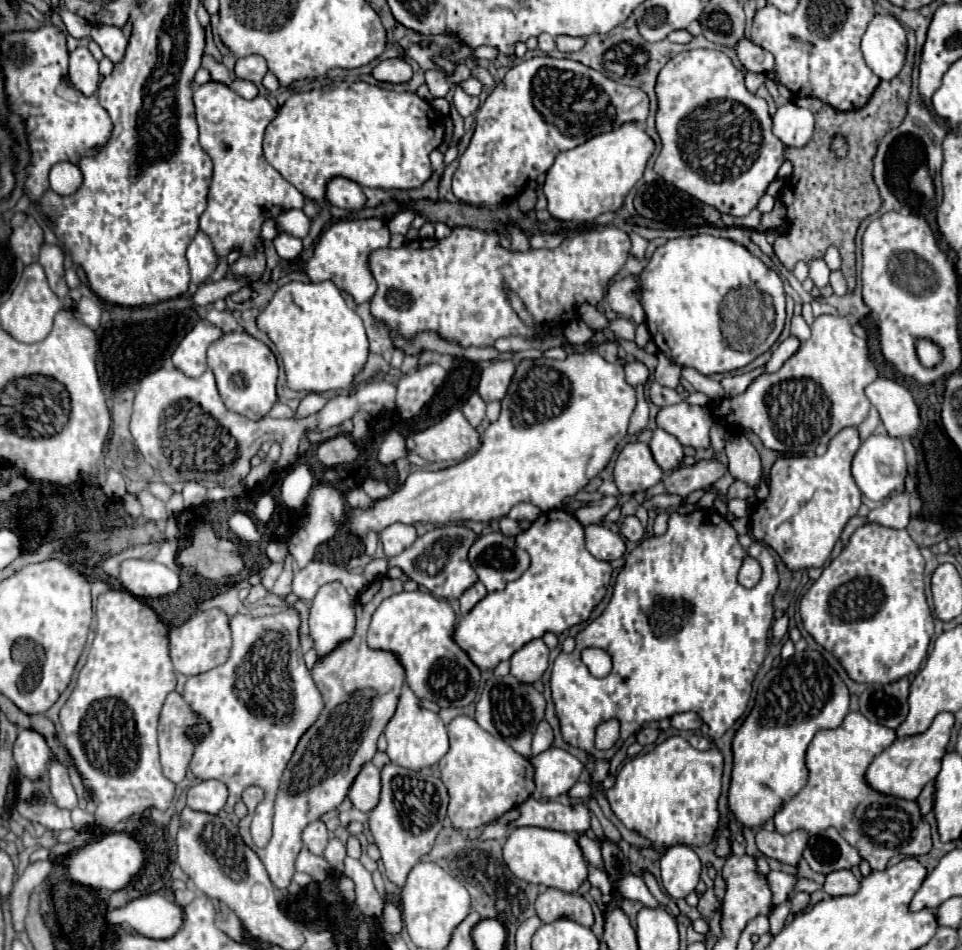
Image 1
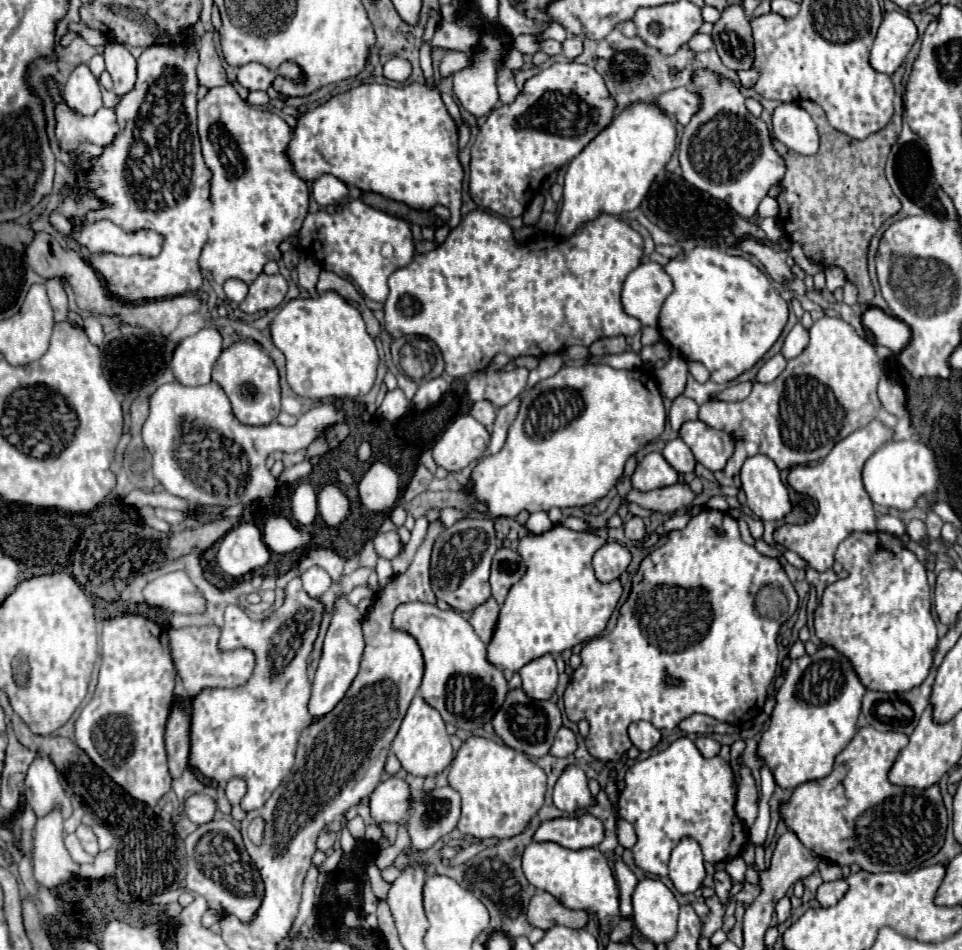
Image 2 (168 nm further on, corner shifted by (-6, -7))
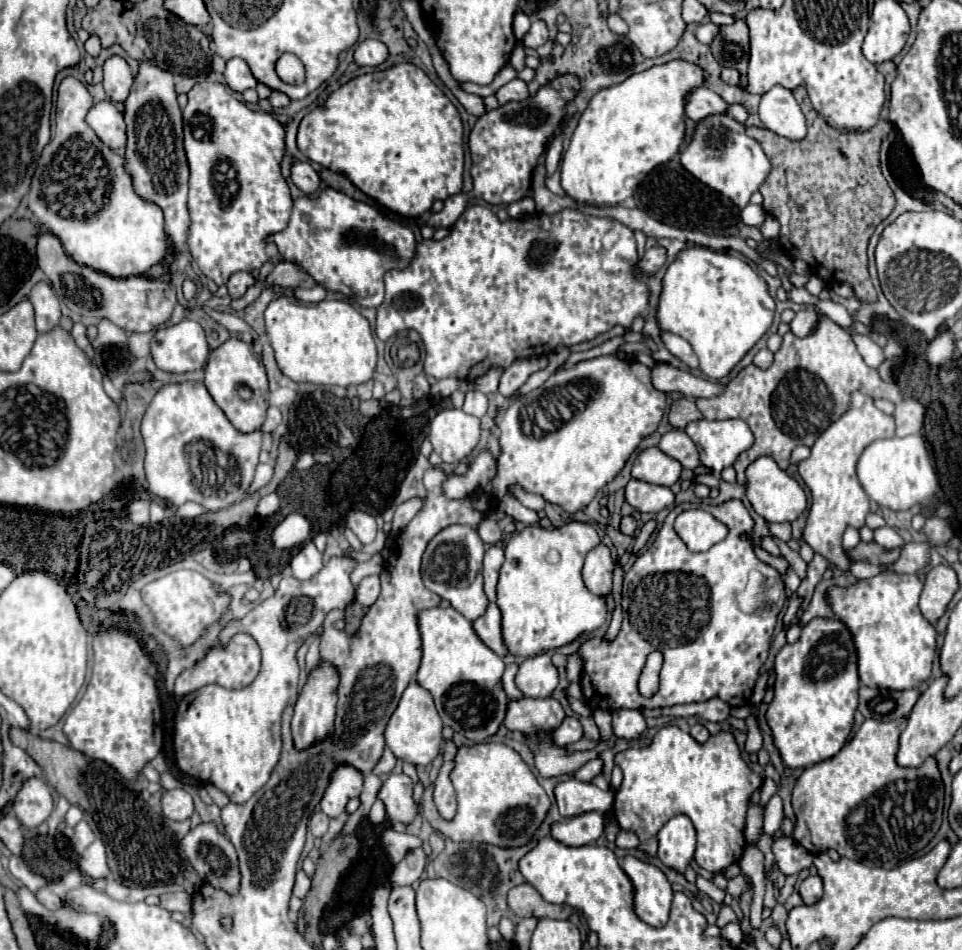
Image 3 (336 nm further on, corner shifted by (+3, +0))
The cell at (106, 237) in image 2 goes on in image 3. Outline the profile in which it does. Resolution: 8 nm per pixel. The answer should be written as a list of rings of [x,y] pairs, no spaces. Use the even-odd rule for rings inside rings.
[[[73,77],[63,79],[57,97],[55,137],[43,149],[35,173],[31,177],[31,187],[27,193],[29,209],[39,219],[41,225],[45,225],[55,237],[61,239],[65,253],[79,265],[87,265],[99,273],[117,279],[145,275],[149,273],[151,267],[163,263],[163,259],[171,251],[163,227],[165,225],[163,211],[155,203],[145,201],[135,191],[133,177],[125,169],[125,159],[117,155],[113,149],[109,149],[105,143],[101,143],[99,137],[95,137],[95,131],[85,121],[85,115],[89,113],[91,107],[93,99],[87,87]]]

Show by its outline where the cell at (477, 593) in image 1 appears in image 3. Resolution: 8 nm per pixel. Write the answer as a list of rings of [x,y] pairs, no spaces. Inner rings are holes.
[[[489,603],[487,613],[483,617],[479,617],[477,621],[473,621],[473,629],[477,631],[479,639],[493,649],[499,657],[509,655],[505,643],[503,643],[503,635],[501,635],[501,611],[495,603]]]

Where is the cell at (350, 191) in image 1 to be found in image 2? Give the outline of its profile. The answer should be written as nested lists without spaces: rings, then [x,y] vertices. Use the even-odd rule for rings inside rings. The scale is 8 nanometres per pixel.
[[[324,174],[312,184],[312,196],[320,206],[336,206],[348,196],[348,186],[336,176]]]

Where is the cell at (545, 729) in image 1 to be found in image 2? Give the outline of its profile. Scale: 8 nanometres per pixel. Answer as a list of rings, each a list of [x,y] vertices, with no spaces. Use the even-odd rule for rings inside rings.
[[[560,728],[556,738],[554,738],[554,744],[550,748],[550,754],[562,758],[562,756],[572,754],[574,750],[576,750],[576,736],[574,736],[574,732],[568,730],[568,728]]]

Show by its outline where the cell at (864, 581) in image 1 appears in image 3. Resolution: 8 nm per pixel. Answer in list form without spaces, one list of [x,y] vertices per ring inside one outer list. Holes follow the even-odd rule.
[[[881,573],[873,579],[859,581],[853,587],[833,587],[831,607],[853,633],[859,655],[859,679],[867,687],[905,691],[915,689],[931,677],[937,631],[919,611],[923,583],[917,575]]]

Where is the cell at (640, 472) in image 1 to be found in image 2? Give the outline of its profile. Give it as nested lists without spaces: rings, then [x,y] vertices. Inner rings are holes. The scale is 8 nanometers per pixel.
[[[650,452],[638,462],[630,480],[634,490],[650,492],[678,482],[678,472],[664,460],[660,452]]]

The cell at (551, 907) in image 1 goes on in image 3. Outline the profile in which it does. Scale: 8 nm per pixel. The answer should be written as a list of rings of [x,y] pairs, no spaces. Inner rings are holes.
[[[529,883],[513,887],[509,891],[509,895],[507,895],[507,903],[509,903],[509,909],[517,917],[569,919],[569,915],[571,915],[571,907],[569,905],[553,905],[553,903],[543,901],[539,891]]]

